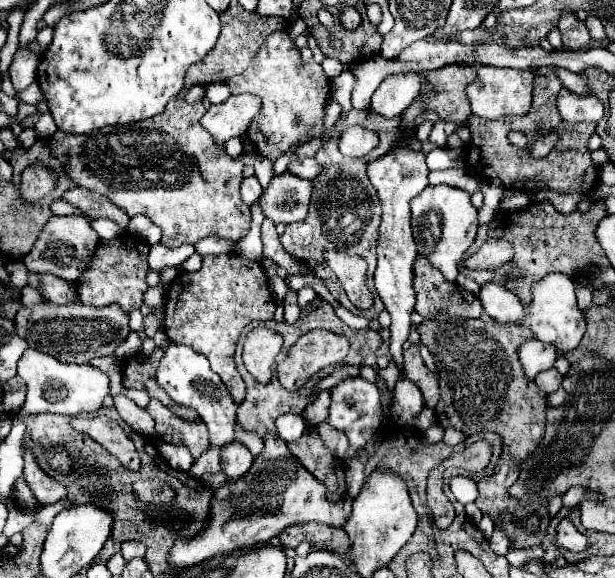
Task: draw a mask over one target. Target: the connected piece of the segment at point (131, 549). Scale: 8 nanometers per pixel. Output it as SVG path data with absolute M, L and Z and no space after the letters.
M122 542L120 550L122 550L126 562L132 558L144 558L144 554L146 554L146 546L142 542Z

